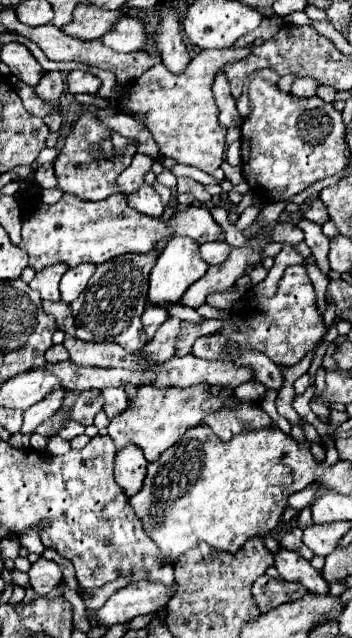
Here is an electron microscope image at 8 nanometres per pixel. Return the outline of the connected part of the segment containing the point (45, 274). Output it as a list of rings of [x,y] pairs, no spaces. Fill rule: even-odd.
[[[53,264],[41,272],[35,274],[35,278],[31,280],[31,288],[37,290],[41,294],[43,300],[61,300],[61,294],[59,294],[59,280],[61,276],[69,270],[67,264]]]

